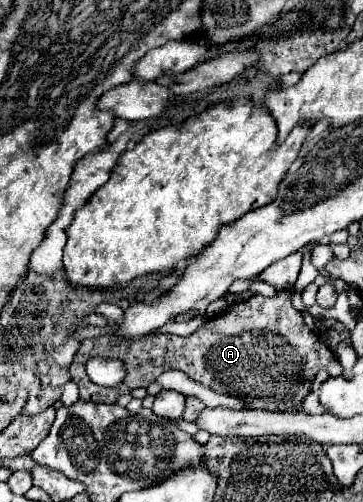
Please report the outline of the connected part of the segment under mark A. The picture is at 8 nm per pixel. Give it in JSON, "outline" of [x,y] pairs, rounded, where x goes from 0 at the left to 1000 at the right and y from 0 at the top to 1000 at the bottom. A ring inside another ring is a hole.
{"outline":[[[769,582],[752,594],[708,586],[675,602],[642,606],[625,622],[570,637],[515,673],[433,665],[372,681],[317,681],[317,673],[284,665],[256,677],[229,677],[196,721],[190,745],[218,769],[218,789],[234,801],[311,805],[333,785],[355,785],[366,773],[405,773],[444,741],[499,737],[526,757],[554,761],[592,781],[658,793],[680,813],[829,821],[829,805],[857,781],[857,761],[884,733],[895,733],[906,749],[945,741],[928,709],[840,649],[835,629],[807,614],[796,586]],[[251,709],[322,713],[344,721],[350,745],[339,761],[311,773],[262,769],[234,745],[234,721]]]}

